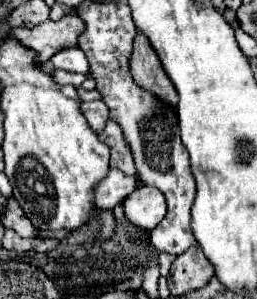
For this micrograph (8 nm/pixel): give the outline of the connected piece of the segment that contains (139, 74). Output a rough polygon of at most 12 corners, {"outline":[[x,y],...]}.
{"outline":[[137,30],[131,74],[139,86],[177,106],[177,90],[147,36]]}

